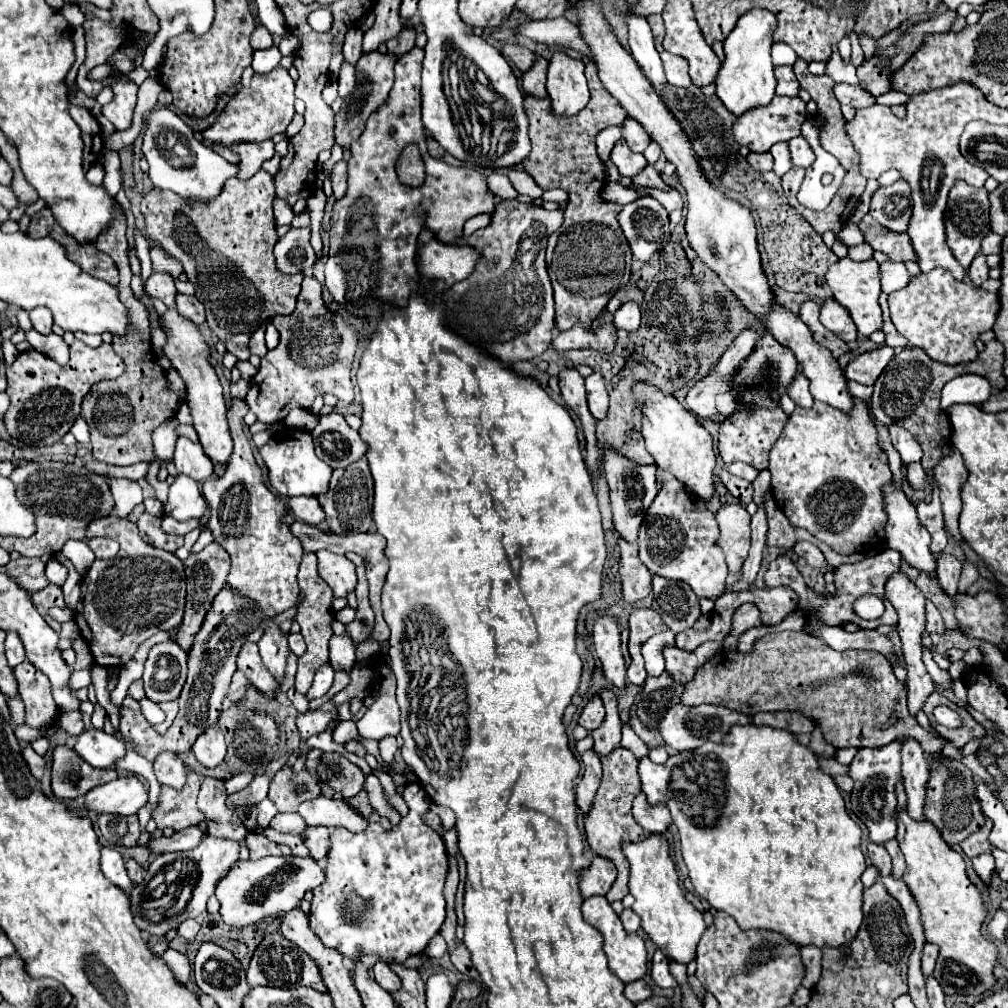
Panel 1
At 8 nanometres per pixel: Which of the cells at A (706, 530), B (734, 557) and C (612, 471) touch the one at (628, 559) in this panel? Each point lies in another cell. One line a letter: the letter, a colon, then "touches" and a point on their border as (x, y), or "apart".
A: touches (641, 560)
B: apart
C: touches (626, 540)

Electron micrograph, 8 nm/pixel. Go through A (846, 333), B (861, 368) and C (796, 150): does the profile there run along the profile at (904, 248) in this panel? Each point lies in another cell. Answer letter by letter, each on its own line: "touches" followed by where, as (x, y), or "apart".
A: apart
B: apart
C: apart

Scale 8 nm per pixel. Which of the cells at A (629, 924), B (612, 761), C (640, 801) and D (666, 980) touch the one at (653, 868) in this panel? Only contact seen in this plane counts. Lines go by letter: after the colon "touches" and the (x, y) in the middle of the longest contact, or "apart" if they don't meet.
A: touches (638, 915)
B: touches (627, 858)
C: touches (655, 832)
D: touches (664, 952)

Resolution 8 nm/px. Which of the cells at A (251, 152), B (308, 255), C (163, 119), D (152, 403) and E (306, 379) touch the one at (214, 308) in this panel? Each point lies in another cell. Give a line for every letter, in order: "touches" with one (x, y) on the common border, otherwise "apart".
A: touches (249, 177)
B: touches (277, 265)
C: touches (220, 192)
D: apart
E: touches (295, 305)

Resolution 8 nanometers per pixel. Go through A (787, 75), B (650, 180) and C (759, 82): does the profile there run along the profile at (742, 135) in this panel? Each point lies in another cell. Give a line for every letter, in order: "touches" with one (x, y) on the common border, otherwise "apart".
A: touches (786, 96)
B: apart
C: touches (755, 107)

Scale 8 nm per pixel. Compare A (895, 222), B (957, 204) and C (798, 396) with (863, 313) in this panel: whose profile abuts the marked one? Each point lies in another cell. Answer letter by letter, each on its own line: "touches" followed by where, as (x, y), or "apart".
A: apart
B: apart
C: apart

